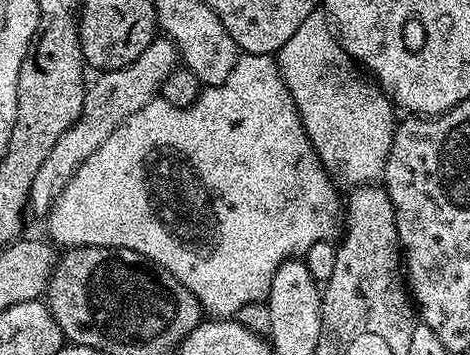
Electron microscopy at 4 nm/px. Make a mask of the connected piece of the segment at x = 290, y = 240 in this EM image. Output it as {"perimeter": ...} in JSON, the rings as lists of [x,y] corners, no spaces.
{"perimeter":[[[245,54],[243,70],[244,66],[245,74],[234,73],[231,84],[224,88],[206,89],[188,108],[160,104],[161,106],[154,105],[152,108],[135,112],[135,116],[128,118],[94,154],[87,156],[87,160],[73,174],[63,192],[53,201],[53,207],[47,215],[50,234],[48,237],[61,248],[107,246],[139,252],[162,270],[171,272],[171,276],[175,276],[175,280],[179,280],[179,284],[183,284],[183,288],[187,288],[187,292],[191,292],[199,300],[202,311],[213,318],[233,318],[239,308],[265,302],[269,296],[271,280],[275,280],[275,272],[284,262],[290,261],[294,256],[304,255],[305,250],[311,248],[311,244],[333,242],[338,237],[343,226],[343,198],[337,195],[338,187],[325,171],[325,165],[319,160],[303,128],[301,117],[291,100],[291,92],[277,71],[276,57],[267,54]]]}

